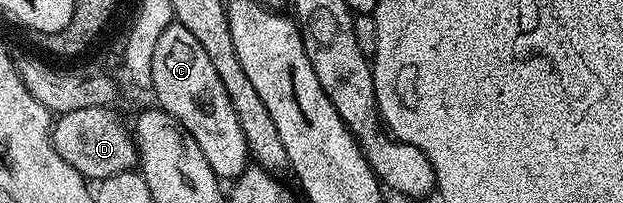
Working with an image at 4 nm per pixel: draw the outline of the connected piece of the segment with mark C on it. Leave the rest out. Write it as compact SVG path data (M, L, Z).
M172 22L161 33L153 51L150 87L153 87L160 110L171 115L188 135L197 141L210 168L222 180L234 181L249 165L245 133L241 133L233 101L221 85L221 77L206 56L197 37L179 23Z

